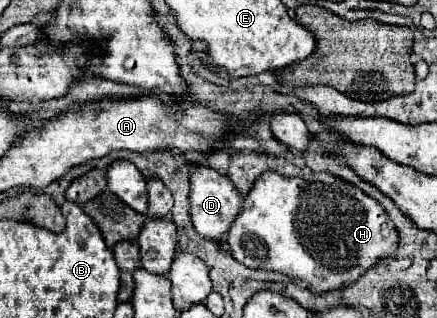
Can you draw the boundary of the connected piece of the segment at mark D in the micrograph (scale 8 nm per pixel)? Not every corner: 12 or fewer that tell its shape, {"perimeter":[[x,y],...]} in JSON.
{"perimeter":[[209,166],[191,176],[191,220],[221,242],[243,198]]}

